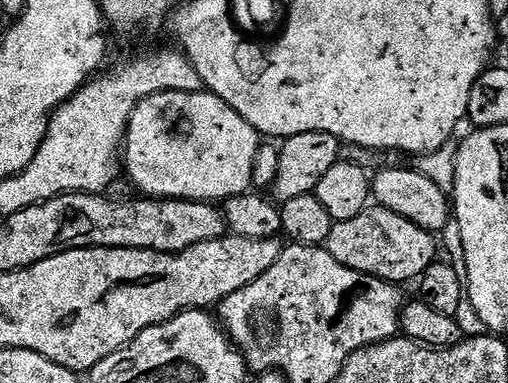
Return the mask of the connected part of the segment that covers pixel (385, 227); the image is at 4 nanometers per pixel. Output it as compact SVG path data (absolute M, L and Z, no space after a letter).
M373 205L363 210L354 220L333 222L326 248L338 264L354 268L359 274L369 274L387 282L415 283L433 262L437 261L436 242L433 231L418 228L406 216L390 212L385 206Z

